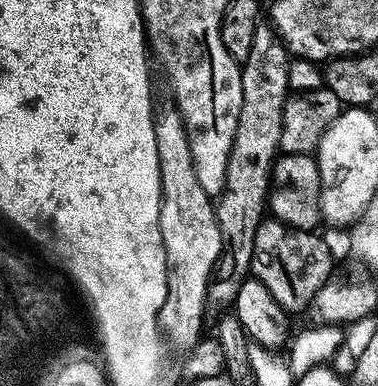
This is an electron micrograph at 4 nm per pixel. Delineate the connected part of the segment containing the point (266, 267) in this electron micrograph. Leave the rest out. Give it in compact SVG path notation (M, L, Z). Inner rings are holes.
M275 219L261 221L254 235L251 276L265 285L285 311L311 306L320 289L333 276L332 253L320 235L316 231L291 229L289 225L283 225Z

